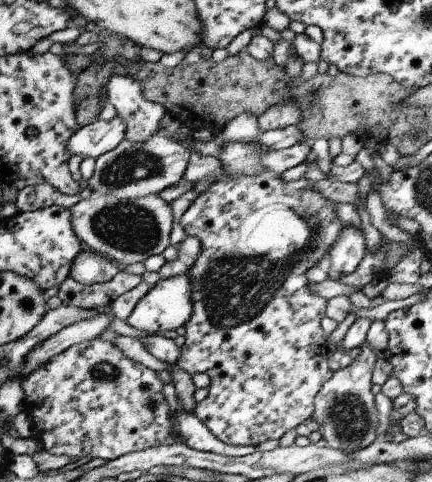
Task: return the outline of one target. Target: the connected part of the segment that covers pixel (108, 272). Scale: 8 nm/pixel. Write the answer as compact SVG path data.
M84 247L71 262L68 276L79 284L92 285L111 280L119 269L119 264Z

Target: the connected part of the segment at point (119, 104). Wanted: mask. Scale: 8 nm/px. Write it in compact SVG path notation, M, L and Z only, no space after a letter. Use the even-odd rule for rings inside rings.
M113 75L107 82L106 91L107 102L125 124L125 140L143 143L149 136L156 135L165 110L158 103L147 101L142 96L141 83L130 77Z

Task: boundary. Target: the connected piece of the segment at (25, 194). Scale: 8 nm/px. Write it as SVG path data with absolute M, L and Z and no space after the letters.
M46 183L23 186L23 188L17 187L16 191L14 201L16 212L28 212L49 206L69 209L81 200L81 198L75 198L74 195L62 194Z

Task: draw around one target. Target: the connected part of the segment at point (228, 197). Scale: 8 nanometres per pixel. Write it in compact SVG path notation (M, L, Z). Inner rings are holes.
M263 170L260 174L257 175L240 175L239 177L225 176L225 178L221 177L220 179L217 179L212 185L210 185L207 191L199 193L197 195L197 198L193 200L189 208L187 208L187 210L181 215L181 219L179 222L181 228L183 229L183 231L185 231L185 235L195 236L195 238L199 240L199 248L201 248L201 250L199 250L197 258L195 258L195 261L193 262L193 264L191 264L191 266L189 266L189 269L187 270L188 279L190 280L190 288L192 291L190 295L192 303L192 314L191 317L187 320L187 323L183 326L183 328L185 329L185 332L183 332L185 342L183 342L183 345L180 347L179 357L177 358L177 361L174 364L178 368L181 368L182 371L184 371L185 373L188 373L191 377L196 373L205 373L211 380L211 383L208 386L209 393L207 394L207 397L204 400L201 400L201 402L197 402L195 404L192 414L195 415L195 418L201 421L201 423L203 423L205 427L207 427L207 430L223 444L231 446L250 445L256 447L262 442L265 442L266 440L278 440L288 430L297 427L300 423L306 423L307 419L309 417L311 418L312 411L314 410L312 406L312 401L315 397L315 394L319 392L320 387L332 376L332 372L330 372L326 362L328 355L325 346L327 336L320 328L320 321L324 318L324 309L326 301L323 298L317 297L316 295L313 295L310 292L310 289L308 288L309 283L304 278L304 275L306 274L306 271L309 268L311 268L312 266L316 266L316 264L320 262L324 254L329 254L329 251L331 250L331 244L335 242L335 238L337 238L338 232L341 232L343 224L341 223L341 220L339 220L339 218L335 216L335 212L333 212L333 210L335 210L335 202L325 200L323 196L316 194L312 190L312 182L313 181L311 180L301 178L295 182L285 183L282 182L279 176L275 175L274 173Z

